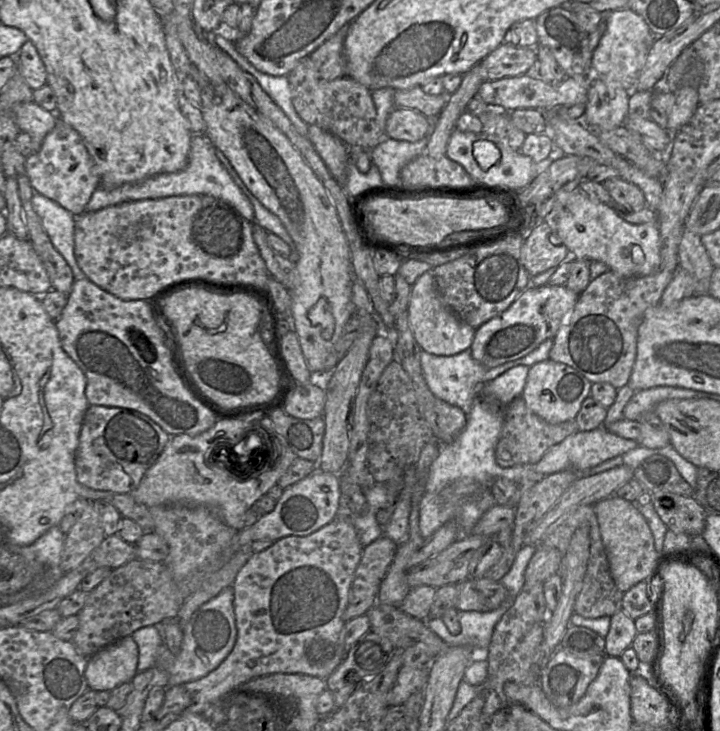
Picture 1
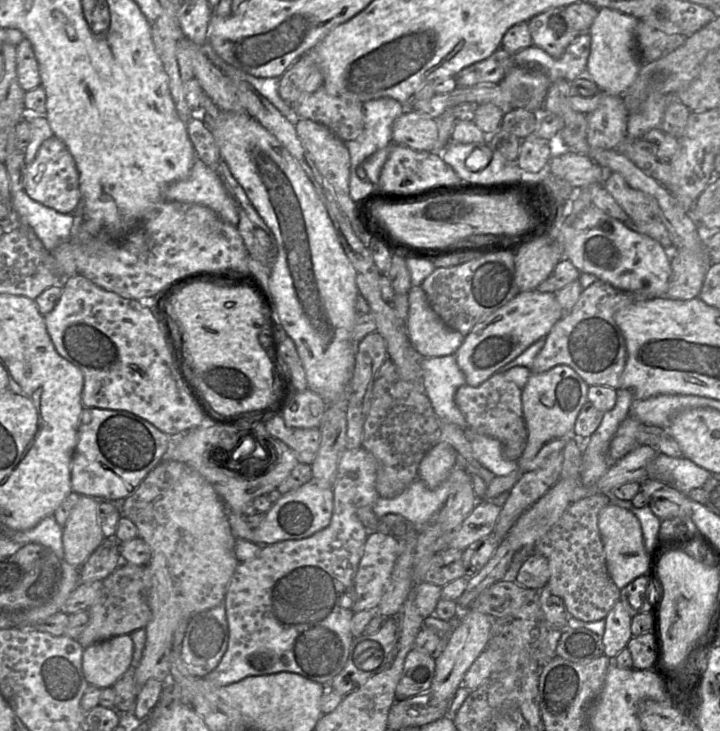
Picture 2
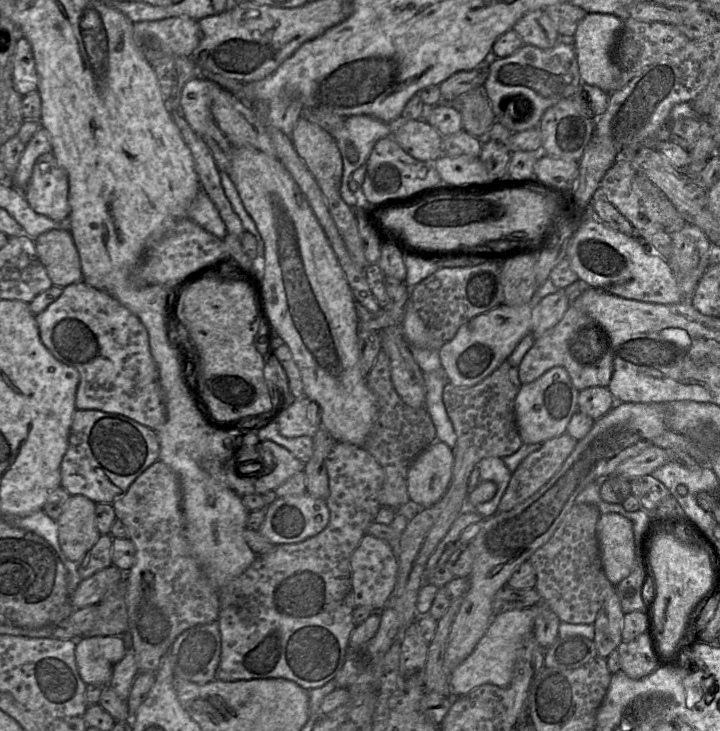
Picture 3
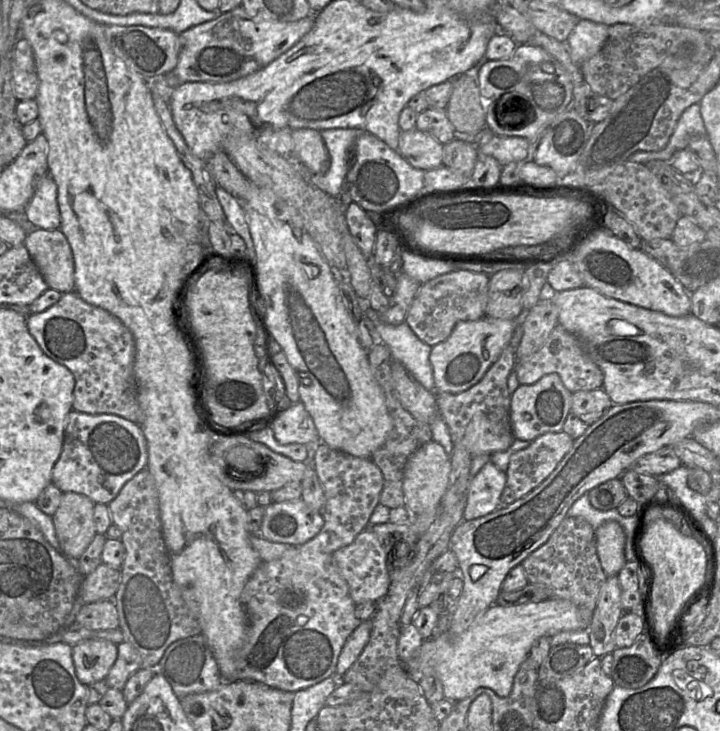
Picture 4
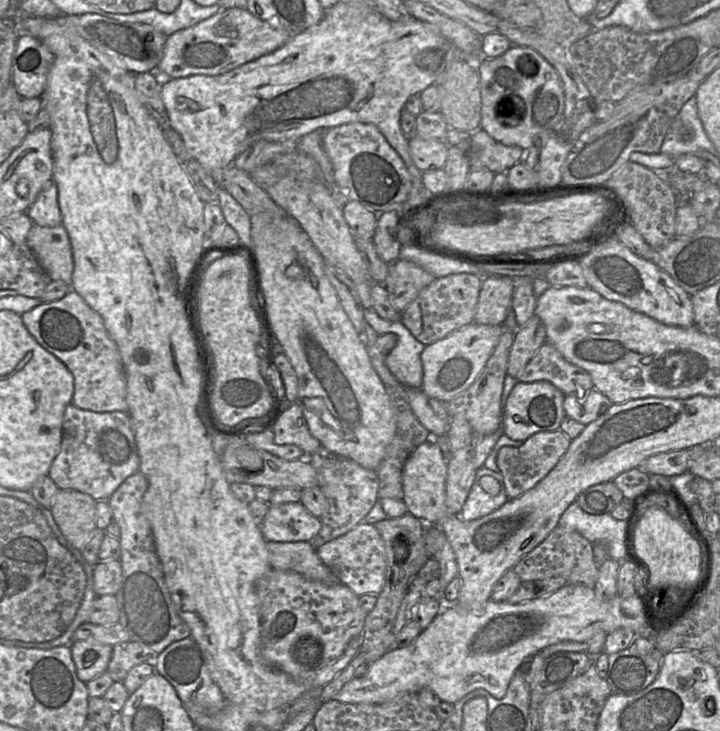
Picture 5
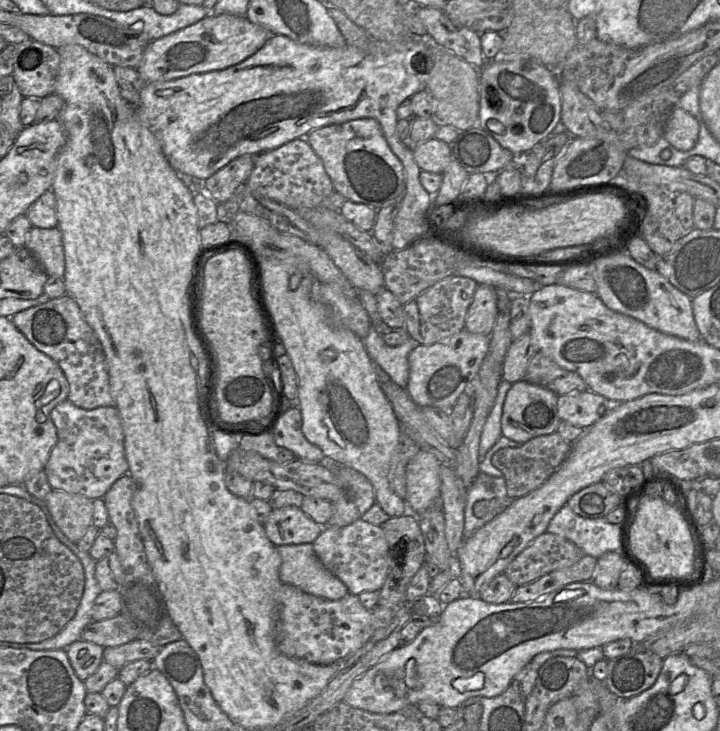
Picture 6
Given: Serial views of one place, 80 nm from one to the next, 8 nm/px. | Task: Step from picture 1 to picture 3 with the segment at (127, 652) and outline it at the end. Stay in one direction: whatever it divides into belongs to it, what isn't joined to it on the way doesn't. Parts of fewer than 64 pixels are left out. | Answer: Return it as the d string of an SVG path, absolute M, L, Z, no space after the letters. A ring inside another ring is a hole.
M82 636L76 640L75 660L85 684L107 686L113 667L126 653L121 636Z

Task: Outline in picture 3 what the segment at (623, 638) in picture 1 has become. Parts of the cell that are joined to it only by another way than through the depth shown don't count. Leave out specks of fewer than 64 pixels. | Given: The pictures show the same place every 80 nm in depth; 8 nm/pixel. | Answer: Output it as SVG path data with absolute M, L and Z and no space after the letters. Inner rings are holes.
M615 587L615 590L599 610L593 623L595 629L593 641L598 656L606 659L622 643L621 633L624 616Z

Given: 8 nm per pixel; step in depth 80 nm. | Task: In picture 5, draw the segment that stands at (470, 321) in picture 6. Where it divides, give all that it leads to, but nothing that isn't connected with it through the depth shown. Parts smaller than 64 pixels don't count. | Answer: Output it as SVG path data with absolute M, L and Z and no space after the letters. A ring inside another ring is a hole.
M491 275L482 278L473 322L483 325L502 325L511 310L514 279Z

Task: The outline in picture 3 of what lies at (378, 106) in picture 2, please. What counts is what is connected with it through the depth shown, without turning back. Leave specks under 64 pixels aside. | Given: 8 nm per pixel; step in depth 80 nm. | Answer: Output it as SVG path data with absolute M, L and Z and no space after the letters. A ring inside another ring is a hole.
M368 115L351 116L342 125L338 136L332 135L343 159L341 196L351 207L357 203L357 199L348 185L352 170L354 172L365 164L373 147L380 139L392 137L394 125ZM347 150L349 150L351 162L347 160Z

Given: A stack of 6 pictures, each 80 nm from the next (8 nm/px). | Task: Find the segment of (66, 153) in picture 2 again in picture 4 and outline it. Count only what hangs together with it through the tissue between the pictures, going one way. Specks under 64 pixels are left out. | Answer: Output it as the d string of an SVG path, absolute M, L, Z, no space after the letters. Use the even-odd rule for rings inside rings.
M49 173L38 180L35 192L25 208L25 215L36 228L60 228L57 184Z

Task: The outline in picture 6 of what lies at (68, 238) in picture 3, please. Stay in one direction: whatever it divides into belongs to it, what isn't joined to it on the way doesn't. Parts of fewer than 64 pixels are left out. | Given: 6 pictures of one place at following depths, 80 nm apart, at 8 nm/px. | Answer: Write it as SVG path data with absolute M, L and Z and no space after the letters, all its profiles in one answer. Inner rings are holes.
M32 227L28 233L26 248L38 259L48 276L57 276L64 280L65 257L62 234L58 227Z

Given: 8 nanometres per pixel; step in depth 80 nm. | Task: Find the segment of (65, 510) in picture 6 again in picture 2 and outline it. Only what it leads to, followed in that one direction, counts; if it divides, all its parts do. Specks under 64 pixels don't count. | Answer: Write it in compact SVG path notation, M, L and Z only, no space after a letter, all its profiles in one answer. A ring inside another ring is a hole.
M80 496L62 527L64 559L73 567L81 567L105 539L98 519L98 503L92 497Z

